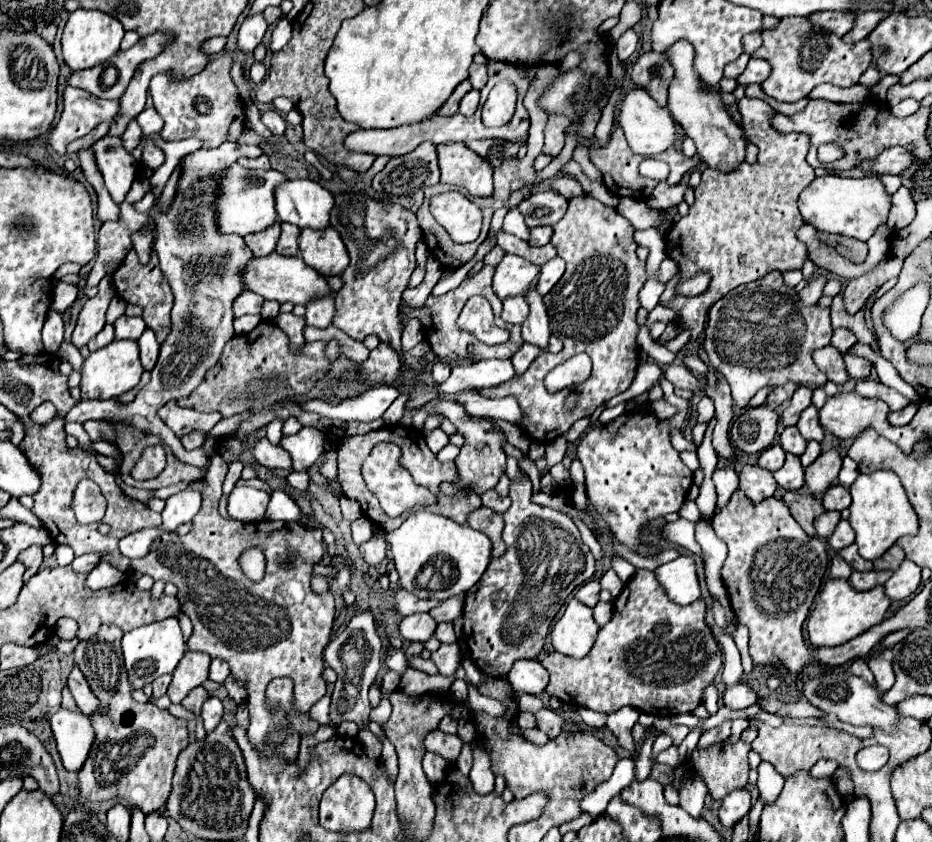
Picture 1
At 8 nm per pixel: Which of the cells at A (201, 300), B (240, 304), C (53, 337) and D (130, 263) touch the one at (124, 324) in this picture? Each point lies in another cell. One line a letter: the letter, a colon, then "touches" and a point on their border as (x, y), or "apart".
A: apart
B: apart
C: apart
D: touches (144, 321)

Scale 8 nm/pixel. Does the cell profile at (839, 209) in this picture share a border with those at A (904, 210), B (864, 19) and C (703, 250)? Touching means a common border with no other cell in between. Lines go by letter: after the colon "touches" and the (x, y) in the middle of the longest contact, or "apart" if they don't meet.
A: touches (889, 209)
B: apart
C: touches (798, 198)

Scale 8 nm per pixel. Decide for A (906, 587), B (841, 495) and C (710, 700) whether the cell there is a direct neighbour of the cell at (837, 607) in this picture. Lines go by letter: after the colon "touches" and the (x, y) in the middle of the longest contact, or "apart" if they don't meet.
A: touches (886, 594)
B: apart
C: apart

